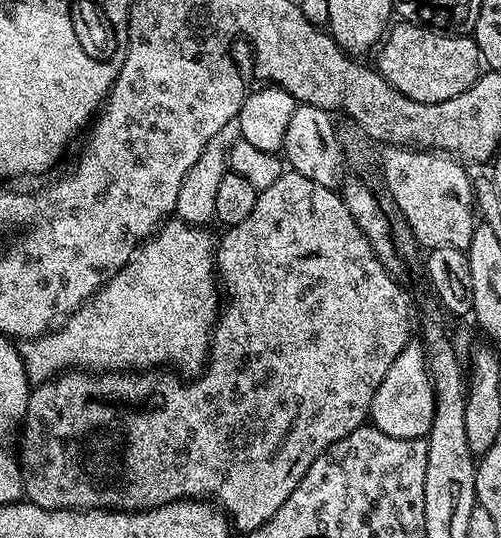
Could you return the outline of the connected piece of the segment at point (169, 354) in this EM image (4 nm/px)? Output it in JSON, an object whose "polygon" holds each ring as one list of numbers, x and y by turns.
{"polygon":[[239,120,226,123,226,127,222,127,222,131,218,131,218,135,210,139,210,143,206,143,194,167,186,171,186,179,182,179,178,203,174,210,175,216,180,216,185,222,165,220,143,246,132,254,131,261,115,277,100,286,75,313,63,318,59,327,43,333,41,337,19,342,20,357,24,360,24,369,28,373,29,382,50,381,61,371,75,369,148,371,153,367,171,367,181,374,188,373,184,375,196,375,203,370,212,343,212,331,216,328,217,320,222,313,222,297,213,277,214,237,212,241,211,235,196,225,204,225,208,220,211,222,216,216,214,202,218,200,218,187,225,173,229,172,228,153,232,149,232,144,238,140,241,140]]}

